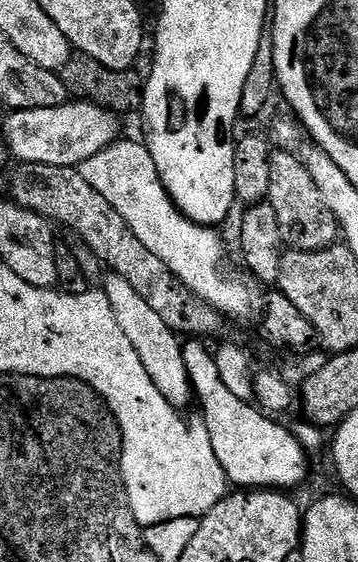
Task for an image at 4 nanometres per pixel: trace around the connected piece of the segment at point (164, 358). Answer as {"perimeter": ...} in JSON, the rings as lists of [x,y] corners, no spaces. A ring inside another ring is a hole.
{"perimeter":[[[107,273],[104,278],[104,293],[108,296],[108,304],[112,304],[112,312],[116,312],[116,321],[120,323],[124,336],[128,336],[132,348],[136,348],[136,356],[140,356],[140,364],[144,364],[144,372],[152,376],[164,400],[179,408],[185,408],[189,402],[191,405],[192,391],[188,372],[184,368],[183,343],[179,335],[175,334],[172,328],[168,328],[164,320],[160,320],[160,315],[134,291],[132,284],[128,284],[124,276]]]}

